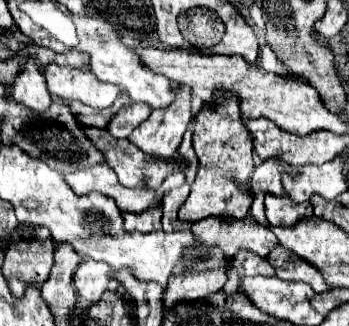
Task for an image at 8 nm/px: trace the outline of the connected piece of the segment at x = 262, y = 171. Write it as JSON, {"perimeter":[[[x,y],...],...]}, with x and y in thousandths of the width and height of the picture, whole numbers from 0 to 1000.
{"perimeter":[[[768,488],[768,494],[751,494],[745,506],[734,506],[728,531],[722,531],[722,580],[739,586],[739,598],[728,598],[728,610],[745,617],[745,604],[779,592],[779,598],[814,598],[814,580],[808,580],[808,561],[802,561],[802,531],[808,525],[842,525],[837,506],[814,506],[808,494],[791,494],[791,488]]]}

